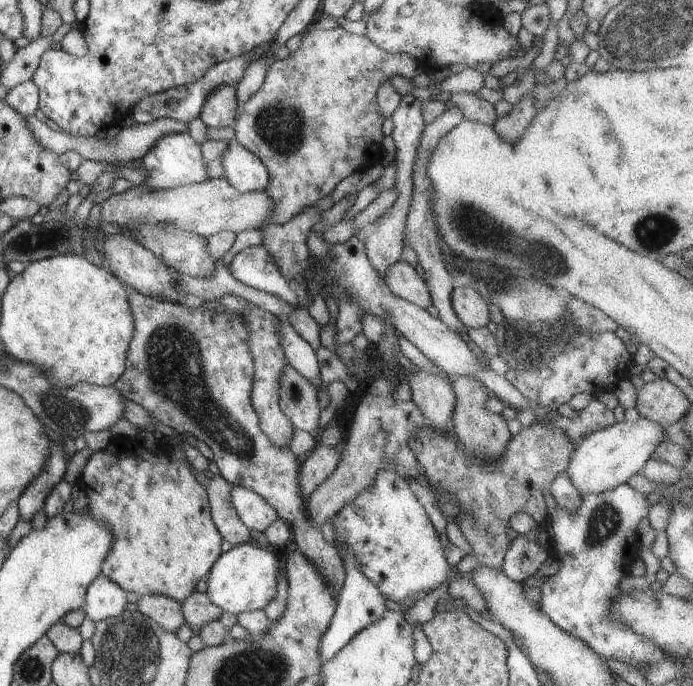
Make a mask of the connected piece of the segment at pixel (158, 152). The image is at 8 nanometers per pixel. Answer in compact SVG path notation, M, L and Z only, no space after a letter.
M186 132L160 136L152 144L152 148L144 154L142 162L144 164L144 172L146 172L146 180L144 180L143 184L148 186L148 188L152 188L152 190L190 185L204 182L208 179L208 168L202 162L201 144L198 144Z

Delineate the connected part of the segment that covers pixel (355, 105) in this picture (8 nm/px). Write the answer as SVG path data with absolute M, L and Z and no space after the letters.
M342 27L308 32L298 50L286 58L276 59L258 92L242 104L237 113L233 141L254 152L268 169L270 182L265 191L276 200L270 223L282 225L320 198L329 196L336 185L354 171L363 170L381 162L383 153L382 122L378 112L376 93L384 80L394 74L410 79L422 74L418 60L406 53L392 54L382 50L366 35L356 35Z

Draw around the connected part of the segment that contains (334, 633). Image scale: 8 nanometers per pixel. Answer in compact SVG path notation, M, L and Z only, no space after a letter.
M345 543L342 544L342 550L339 550L338 553L344 562L346 580L337 598L336 612L334 612L334 616L332 616L332 620L330 620L330 626L328 626L328 630L326 630L326 634L322 636L320 646L318 646L318 650L320 650L320 660L322 660L323 663L334 658L363 628L371 624L376 624L376 622L382 618L382 614L388 610L385 604L386 596L380 592L380 589L374 582L368 580L368 578L362 574L358 558L356 558L352 552L348 552L348 546L345 545Z

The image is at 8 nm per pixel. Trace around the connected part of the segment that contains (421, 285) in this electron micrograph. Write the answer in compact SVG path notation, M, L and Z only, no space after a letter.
M396 261L386 270L385 282L394 292L408 302L427 309L432 305L432 298L423 276L414 267L404 261Z

